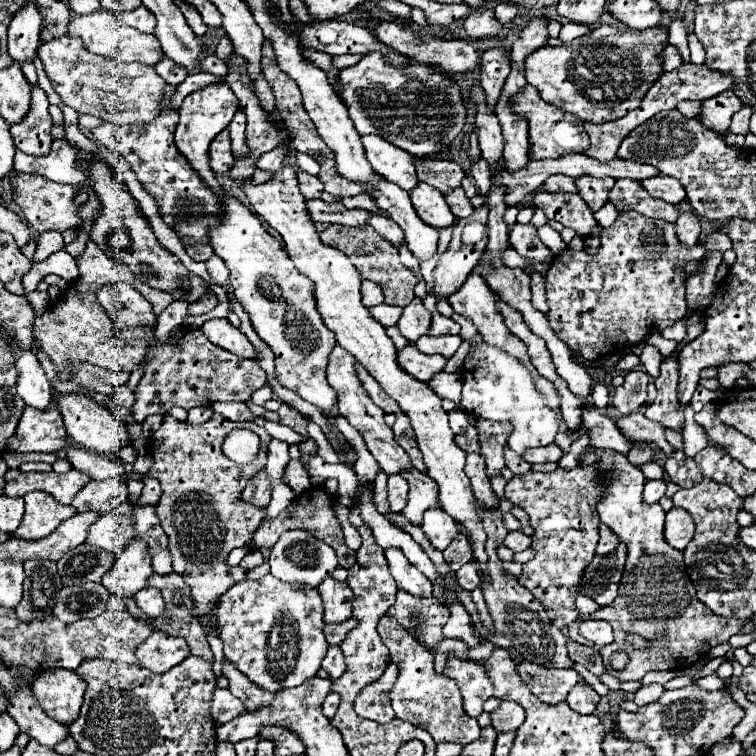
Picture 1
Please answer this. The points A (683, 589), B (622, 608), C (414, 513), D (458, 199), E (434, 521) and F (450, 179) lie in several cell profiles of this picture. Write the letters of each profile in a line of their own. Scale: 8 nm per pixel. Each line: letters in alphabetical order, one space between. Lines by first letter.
A B
C
D
E
F

